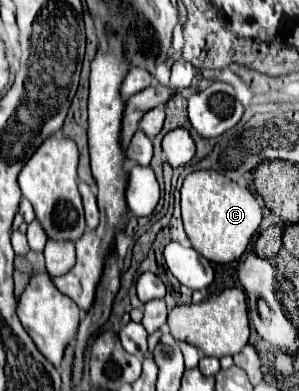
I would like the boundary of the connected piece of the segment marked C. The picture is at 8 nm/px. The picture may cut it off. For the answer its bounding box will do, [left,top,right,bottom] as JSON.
[180,171,262,263]

